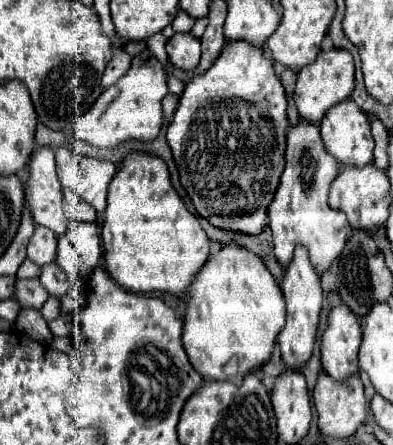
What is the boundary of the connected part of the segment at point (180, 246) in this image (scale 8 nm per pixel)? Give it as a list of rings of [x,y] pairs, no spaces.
[[[131,153],[109,185],[103,223],[105,265],[109,275],[129,291],[189,293],[189,283],[209,259],[209,237],[173,191],[163,159]]]

